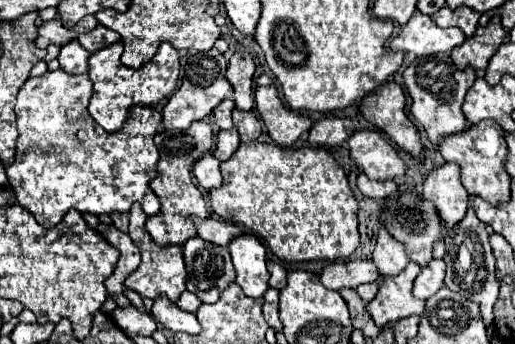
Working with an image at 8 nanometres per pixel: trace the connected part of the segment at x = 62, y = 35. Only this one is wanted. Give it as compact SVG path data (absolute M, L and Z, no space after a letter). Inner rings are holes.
M52 19L48 23L42 23L38 27L38 39L36 39L36 45L40 49L46 49L50 43L54 45L64 45L72 39L76 39L78 31L72 27L72 29L66 29L62 27L62 21L60 19Z

